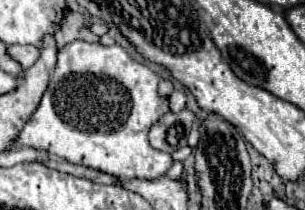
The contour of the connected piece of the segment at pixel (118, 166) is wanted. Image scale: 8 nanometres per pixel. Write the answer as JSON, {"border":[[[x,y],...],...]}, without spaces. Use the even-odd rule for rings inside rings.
{"border":[[[76,39],[58,49],[58,63],[52,71],[48,89],[44,91],[38,109],[18,133],[16,143],[46,151],[74,165],[86,165],[118,179],[158,179],[166,175],[166,171],[174,163],[168,153],[160,153],[148,143],[148,129],[158,121],[160,115],[170,111],[168,97],[162,97],[158,93],[158,83],[160,75],[150,67],[138,63],[120,45],[104,47],[102,43],[86,43],[82,39]]]}

